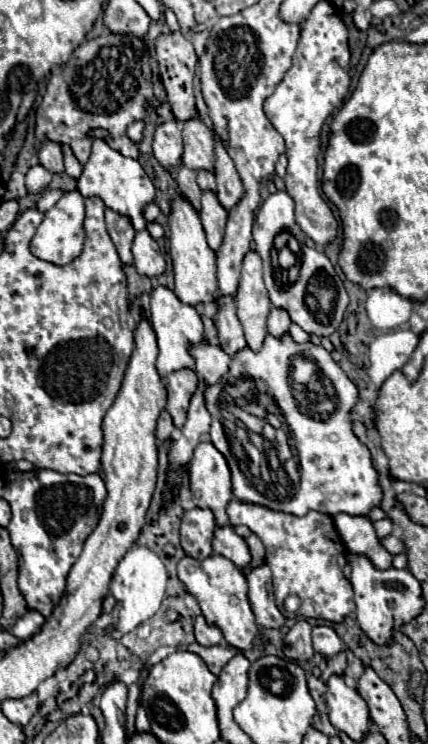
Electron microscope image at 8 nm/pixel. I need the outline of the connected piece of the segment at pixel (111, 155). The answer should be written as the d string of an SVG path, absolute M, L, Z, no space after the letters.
M96 139L92 145L92 155L88 163L84 165L82 177L78 179L76 191L82 197L102 197L104 203L114 209L120 215L126 215L136 231L146 229L146 219L144 219L144 207L156 199L156 189L150 181L150 177L144 173L142 165L136 159L122 157L118 151L106 145L106 141Z

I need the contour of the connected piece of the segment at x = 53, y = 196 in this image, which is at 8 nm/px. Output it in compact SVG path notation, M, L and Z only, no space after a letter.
M47 189L41 194L36 203L36 207L38 207L40 211L46 212L51 209L61 199L62 196L62 190Z

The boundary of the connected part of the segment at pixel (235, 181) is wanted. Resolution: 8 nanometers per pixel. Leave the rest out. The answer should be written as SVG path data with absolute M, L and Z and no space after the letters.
M216 141L214 175L216 175L216 183L218 183L218 191L216 191L218 201L226 211L232 211L244 197L244 185L242 185L240 175L234 169L232 159L228 157L228 153L220 141Z

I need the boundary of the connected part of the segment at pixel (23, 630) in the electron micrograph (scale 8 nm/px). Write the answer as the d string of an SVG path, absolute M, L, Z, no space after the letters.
M26 611L14 625L12 625L12 635L18 637L18 639L28 639L32 637L44 623L44 617L40 613L34 613L34 611Z

